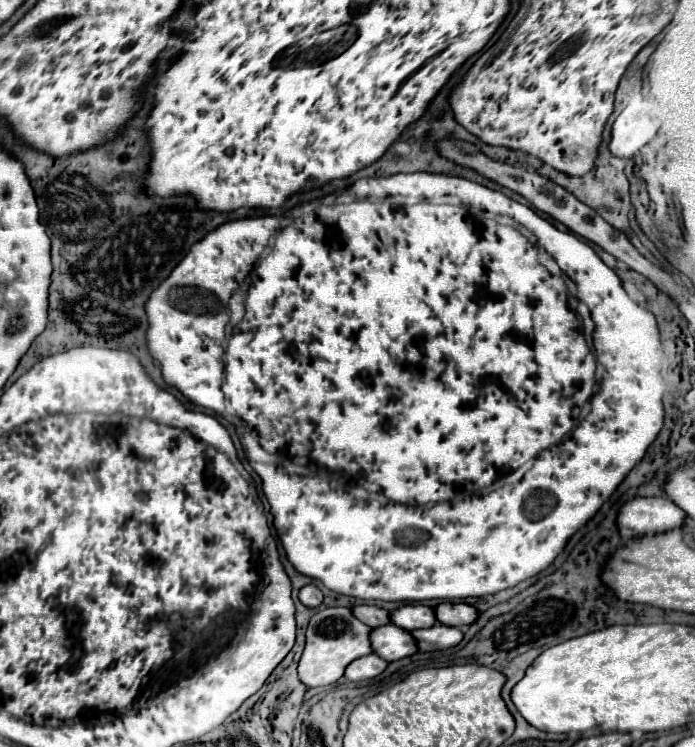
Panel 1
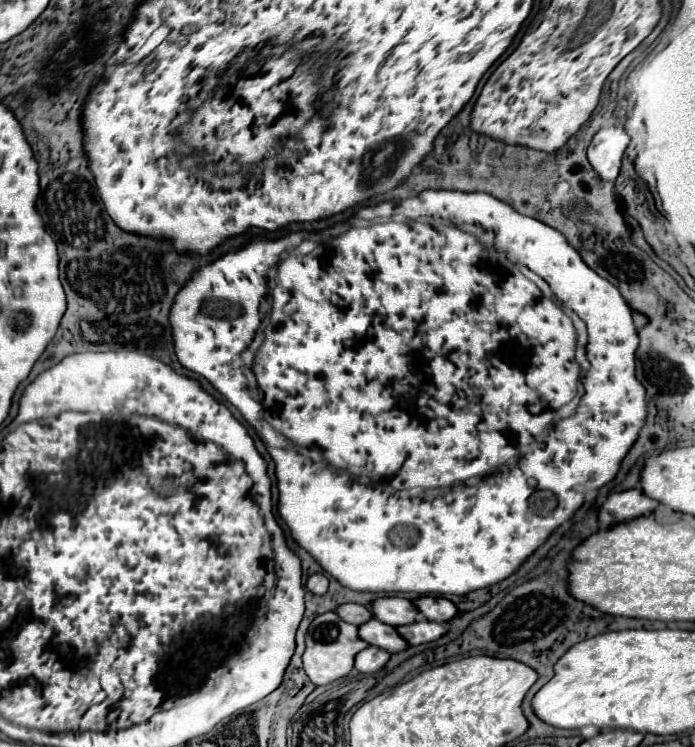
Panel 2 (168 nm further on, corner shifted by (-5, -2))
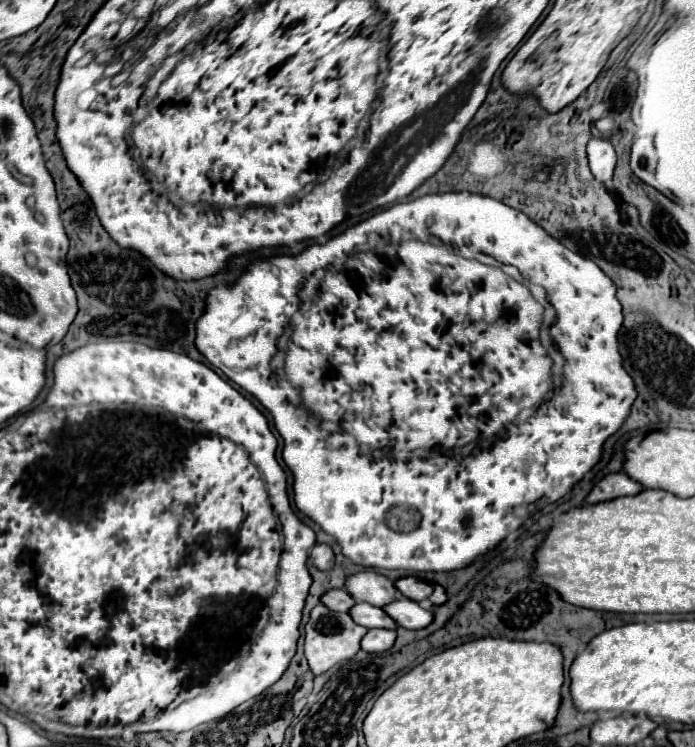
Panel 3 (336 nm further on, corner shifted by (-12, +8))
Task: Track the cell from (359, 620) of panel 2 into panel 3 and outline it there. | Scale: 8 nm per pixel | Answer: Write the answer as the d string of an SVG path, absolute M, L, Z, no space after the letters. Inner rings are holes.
M330 589L320 597L320 601L322 601L322 605L326 605L332 611L348 611L354 605L354 601L346 589Z

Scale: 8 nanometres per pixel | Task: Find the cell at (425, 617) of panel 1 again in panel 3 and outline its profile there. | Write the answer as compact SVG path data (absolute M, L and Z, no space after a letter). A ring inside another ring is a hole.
M360 571L360 573L348 575L346 591L352 595L354 601L366 601L376 607L382 607L388 601L394 601L396 597L400 597L394 583L376 571Z

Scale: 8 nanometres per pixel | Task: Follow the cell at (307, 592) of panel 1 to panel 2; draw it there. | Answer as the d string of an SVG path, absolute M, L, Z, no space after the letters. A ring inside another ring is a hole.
M311 575L305 583L305 587L313 593L313 595L325 595L327 593L327 585L329 581L323 575Z

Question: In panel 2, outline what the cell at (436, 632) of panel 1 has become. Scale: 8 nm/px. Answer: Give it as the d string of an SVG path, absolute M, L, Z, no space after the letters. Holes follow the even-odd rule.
M423 619L423 621L411 623L411 625L399 627L397 631L399 631L399 635L403 635L403 639L409 645L423 645L423 643L431 643L431 641L441 639L447 633L447 627L441 625L441 623Z

